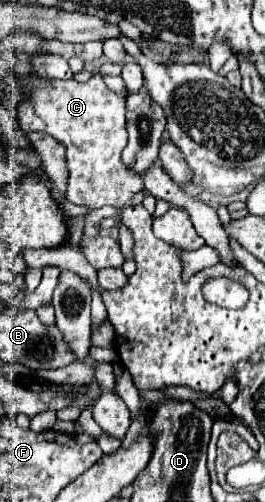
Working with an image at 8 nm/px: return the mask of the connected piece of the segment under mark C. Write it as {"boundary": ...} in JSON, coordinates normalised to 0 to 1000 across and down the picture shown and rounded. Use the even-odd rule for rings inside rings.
{"boundary":[[[355,145],[325,165],[294,165],[279,157],[185,159],[136,151],[75,161],[113,173],[113,197],[60,221],[75,233],[75,257],[91,265],[181,265],[249,293],[249,396],[340,416],[377,416],[392,408],[483,408],[498,392],[543,376],[543,365],[528,349],[460,325],[460,297],[483,285],[468,197],[415,181],[370,145]]]}

